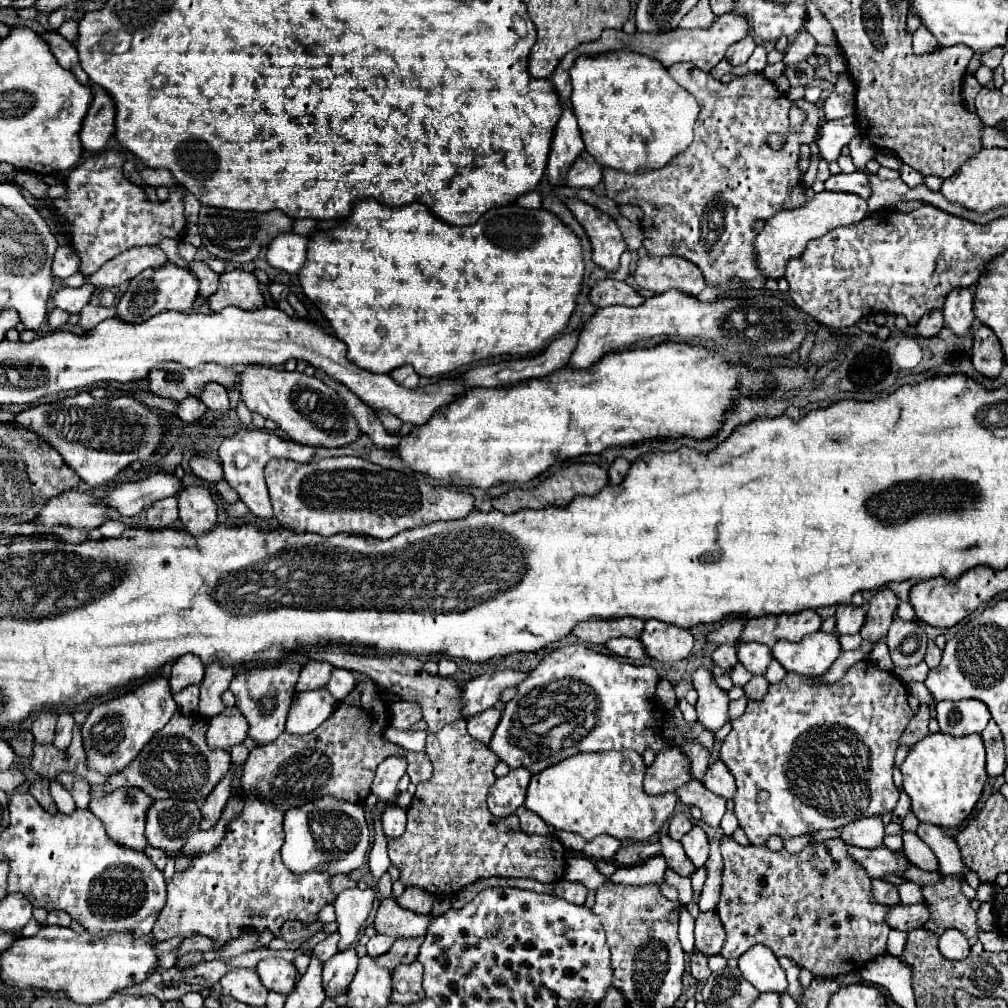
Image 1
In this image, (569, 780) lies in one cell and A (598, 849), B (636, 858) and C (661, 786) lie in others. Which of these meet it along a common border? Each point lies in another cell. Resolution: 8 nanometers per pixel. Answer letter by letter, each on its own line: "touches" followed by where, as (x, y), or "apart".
A: touches (606, 834)
B: touches (635, 841)
C: touches (652, 794)

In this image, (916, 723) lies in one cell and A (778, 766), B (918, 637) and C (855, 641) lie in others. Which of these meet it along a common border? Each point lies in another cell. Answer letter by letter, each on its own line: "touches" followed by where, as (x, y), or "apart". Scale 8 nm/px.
A: touches (905, 726)
B: apart
C: apart

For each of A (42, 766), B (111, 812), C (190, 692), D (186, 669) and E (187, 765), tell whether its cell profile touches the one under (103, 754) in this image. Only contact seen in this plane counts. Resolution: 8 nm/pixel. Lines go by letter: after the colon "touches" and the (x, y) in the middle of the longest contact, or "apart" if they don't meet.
A: touches (85, 751)
B: apart
C: touches (174, 700)
D: touches (169, 685)
E: touches (142, 748)

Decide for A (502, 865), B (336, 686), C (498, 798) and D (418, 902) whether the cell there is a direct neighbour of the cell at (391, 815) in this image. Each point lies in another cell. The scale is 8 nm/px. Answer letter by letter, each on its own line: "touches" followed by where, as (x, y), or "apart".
A: touches (404, 830)
B: apart
C: apart
D: apart

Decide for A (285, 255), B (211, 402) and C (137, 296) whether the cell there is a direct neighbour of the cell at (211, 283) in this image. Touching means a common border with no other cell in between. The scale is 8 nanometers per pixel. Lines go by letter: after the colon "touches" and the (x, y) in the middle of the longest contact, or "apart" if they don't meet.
A: apart
B: apart
C: touches (197, 280)

